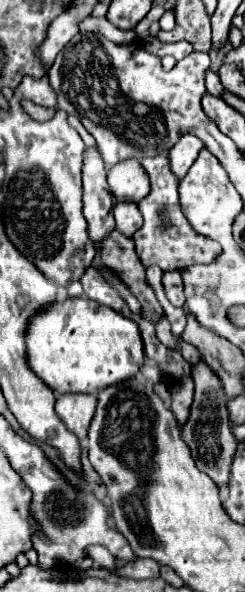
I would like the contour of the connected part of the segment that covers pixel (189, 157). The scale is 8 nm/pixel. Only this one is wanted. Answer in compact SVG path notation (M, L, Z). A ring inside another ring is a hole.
M184 134L184 136L174 144L174 148L172 148L170 154L168 154L172 174L176 174L178 178L184 178L186 172L190 170L192 162L198 158L198 152L200 152L202 146L204 146L202 140L198 140L196 136Z

